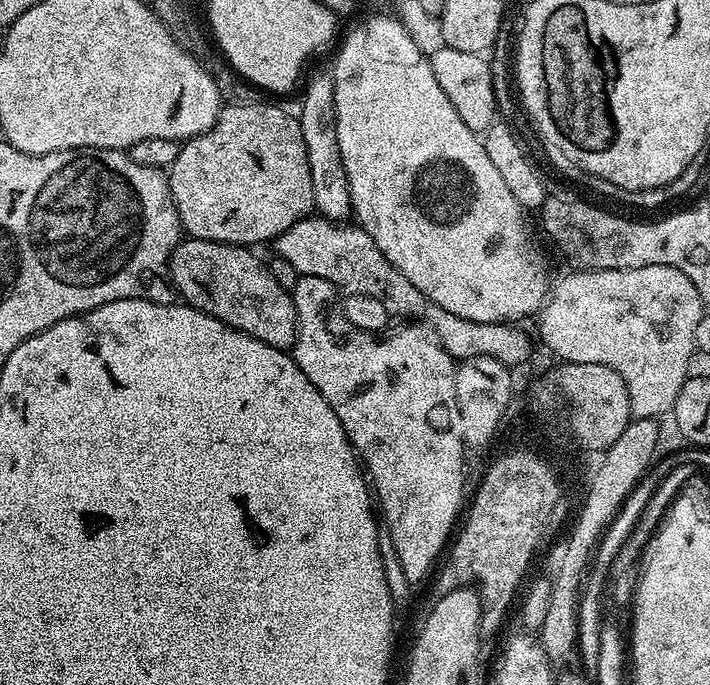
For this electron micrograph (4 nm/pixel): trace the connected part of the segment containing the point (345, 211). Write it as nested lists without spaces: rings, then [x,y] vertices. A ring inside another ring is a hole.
[[[331,71],[316,72],[307,77],[304,101],[300,104],[298,119],[302,130],[302,142],[306,142],[306,158],[310,162],[310,186],[312,206],[328,220],[344,222],[352,216],[352,199],[346,170],[342,166],[342,154],[338,150],[338,122],[334,106],[334,82]]]

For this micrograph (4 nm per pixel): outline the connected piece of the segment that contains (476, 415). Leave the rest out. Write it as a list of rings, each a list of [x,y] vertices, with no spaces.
[[[478,356],[459,361],[456,366],[456,401],[458,418],[465,441],[476,448],[488,444],[496,436],[508,399],[512,396],[512,376],[509,365],[498,362],[498,358]]]

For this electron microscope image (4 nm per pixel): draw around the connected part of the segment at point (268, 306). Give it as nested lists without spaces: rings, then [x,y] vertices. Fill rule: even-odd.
[[[184,238],[168,263],[170,279],[183,303],[258,338],[258,342],[266,342],[266,346],[291,349],[297,326],[291,291],[283,289],[269,265],[252,252],[251,247],[239,244]]]

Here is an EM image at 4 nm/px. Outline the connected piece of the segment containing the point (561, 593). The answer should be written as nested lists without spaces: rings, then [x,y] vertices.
[[[633,419],[626,426],[626,430],[622,430],[622,434],[618,437],[618,442],[614,442],[614,446],[610,446],[599,457],[600,465],[595,465],[596,479],[595,487],[585,492],[583,500],[584,504],[571,528],[562,538],[557,537],[550,545],[548,552],[548,560],[552,567],[556,568],[554,578],[550,581],[549,588],[551,595],[546,601],[546,615],[542,626],[538,631],[538,641],[544,650],[544,653],[551,665],[564,663],[571,655],[576,652],[577,640],[577,618],[579,616],[579,597],[580,591],[589,567],[593,554],[599,545],[600,537],[603,536],[605,529],[611,524],[613,518],[617,515],[620,507],[623,506],[625,498],[632,493],[634,486],[639,483],[652,467],[657,459],[656,447],[660,444],[660,428],[655,419],[642,420]]]

